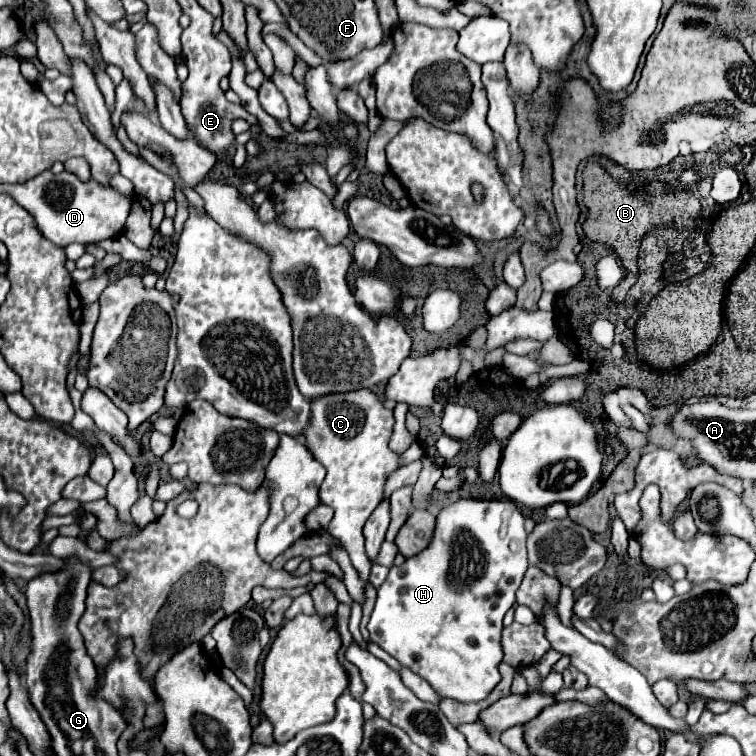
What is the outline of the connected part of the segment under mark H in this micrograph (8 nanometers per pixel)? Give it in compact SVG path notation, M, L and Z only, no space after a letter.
M461 499L455 505L449 505L447 509L437 513L437 531L435 537L431 539L431 545L415 555L405 559L403 565L393 567L387 575L387 579L383 581L383 585L377 589L377 603L375 609L371 613L371 621L367 625L369 633L371 633L371 641L377 643L383 651L387 651L391 657L395 657L401 665L405 665L407 669L411 669L413 673L417 673L419 677L423 677L441 697L449 697L455 699L459 703L479 703L487 697L487 693L493 691L493 687L501 681L501 673L499 673L499 665L503 663L503 649L501 649L501 631L503 631L503 617L505 613L511 609L511 605L515 603L515 591L521 585L521 579L529 567L527 563L527 549L525 549L525 539L527 539L527 531L523 527L523 515L517 509L517 505L513 501L475 501L475 499Z

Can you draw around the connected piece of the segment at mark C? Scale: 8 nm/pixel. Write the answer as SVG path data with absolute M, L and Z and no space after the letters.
M369 389L321 397L319 401L311 401L311 411L313 419L303 437L313 457L327 469L327 477L319 489L321 501L335 511L327 531L343 543L359 577L369 581L371 561L365 553L363 525L369 513L383 501L389 475L401 467L399 455L389 449L393 411L385 409Z

